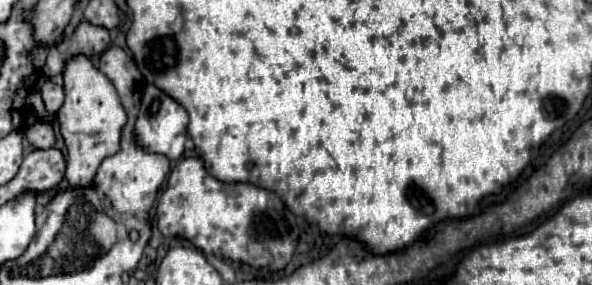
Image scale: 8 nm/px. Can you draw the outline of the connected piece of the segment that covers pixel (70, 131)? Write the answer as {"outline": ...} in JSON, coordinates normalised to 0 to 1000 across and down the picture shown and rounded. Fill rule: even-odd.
{"outline":[[[127,193],[117,214],[110,214],[106,305],[110,305],[110,361],[93,396],[83,396],[76,382],[69,333],[63,319],[49,323],[44,368],[66,404],[69,425],[100,432],[100,467],[113,516],[113,607],[110,614],[117,628],[117,649],[120,656],[154,649],[167,572],[177,551],[194,544],[201,530],[204,460],[215,432],[215,404],[208,389],[208,368],[188,284],[181,284],[181,270],[164,235],[157,235],[154,207],[147,207],[144,193]]]}

